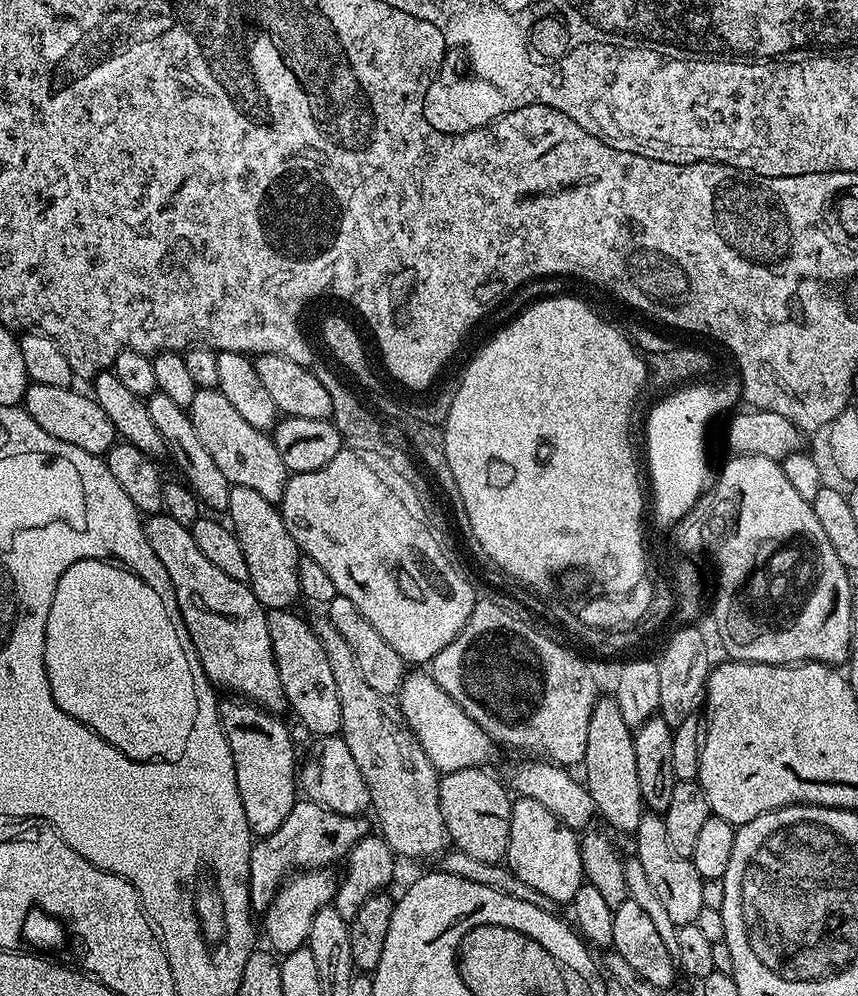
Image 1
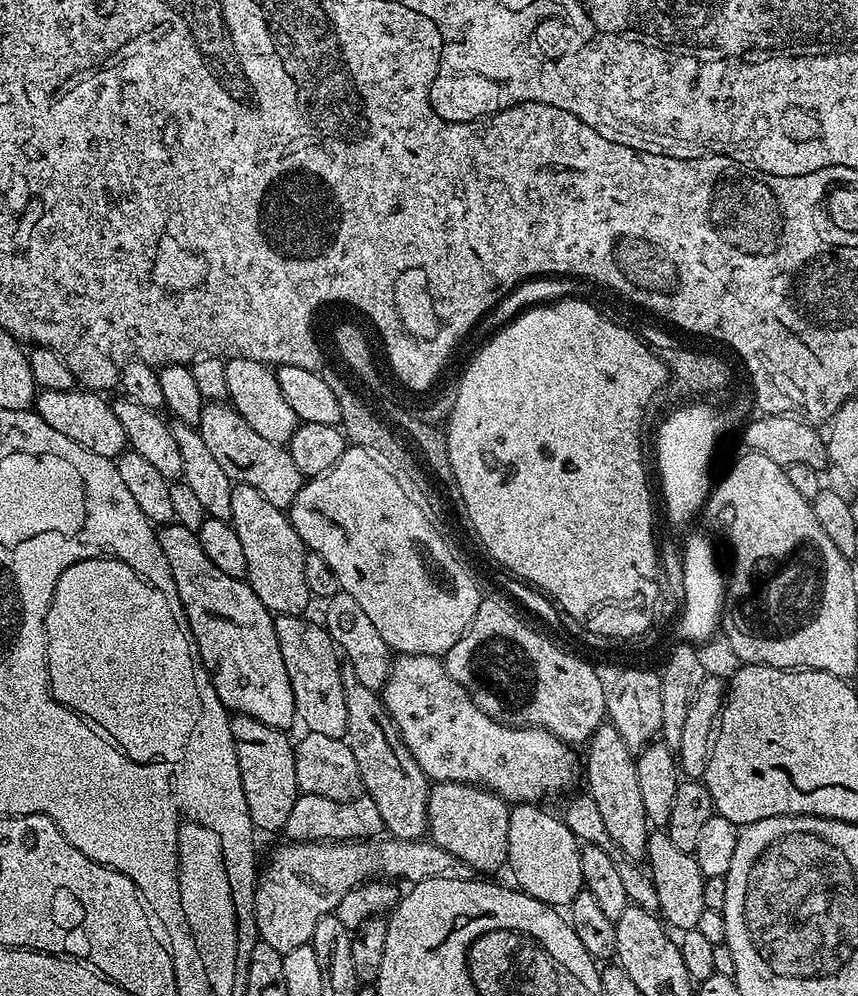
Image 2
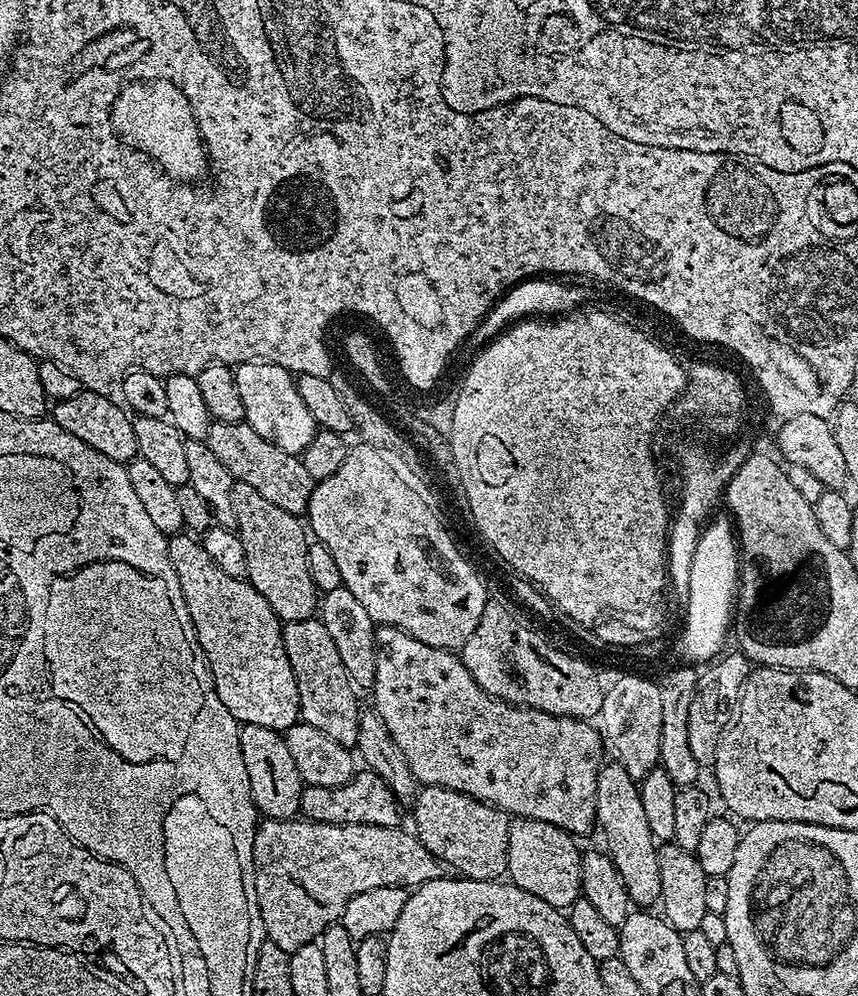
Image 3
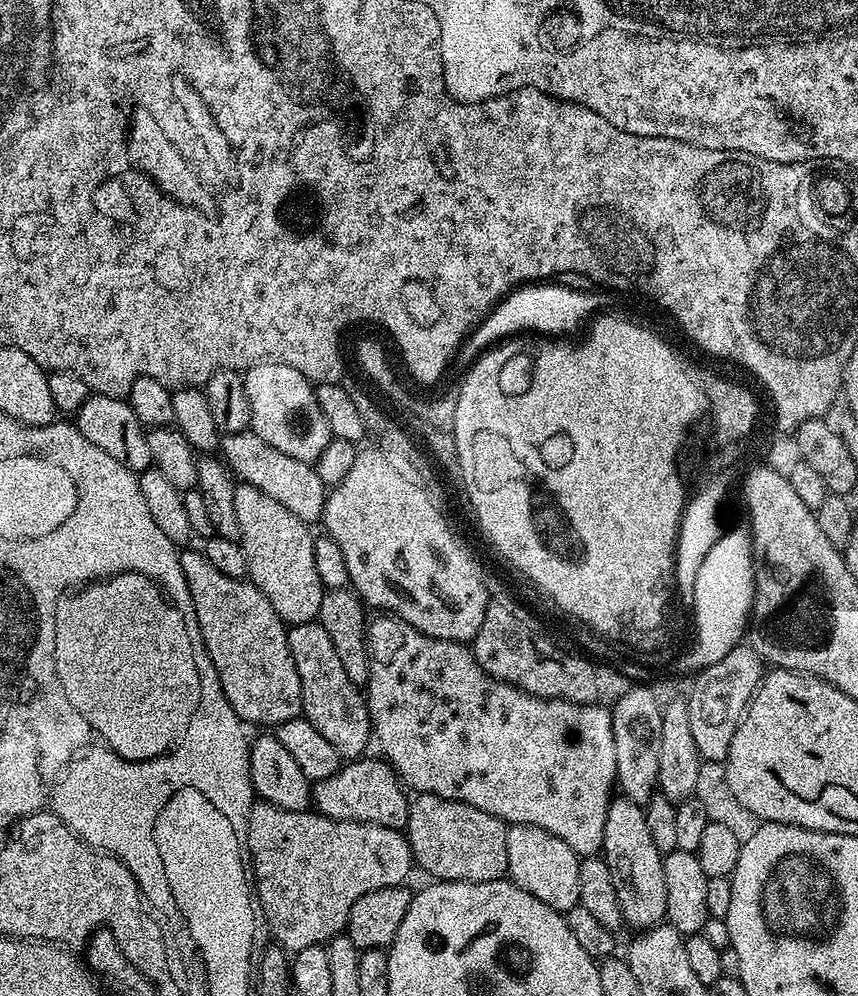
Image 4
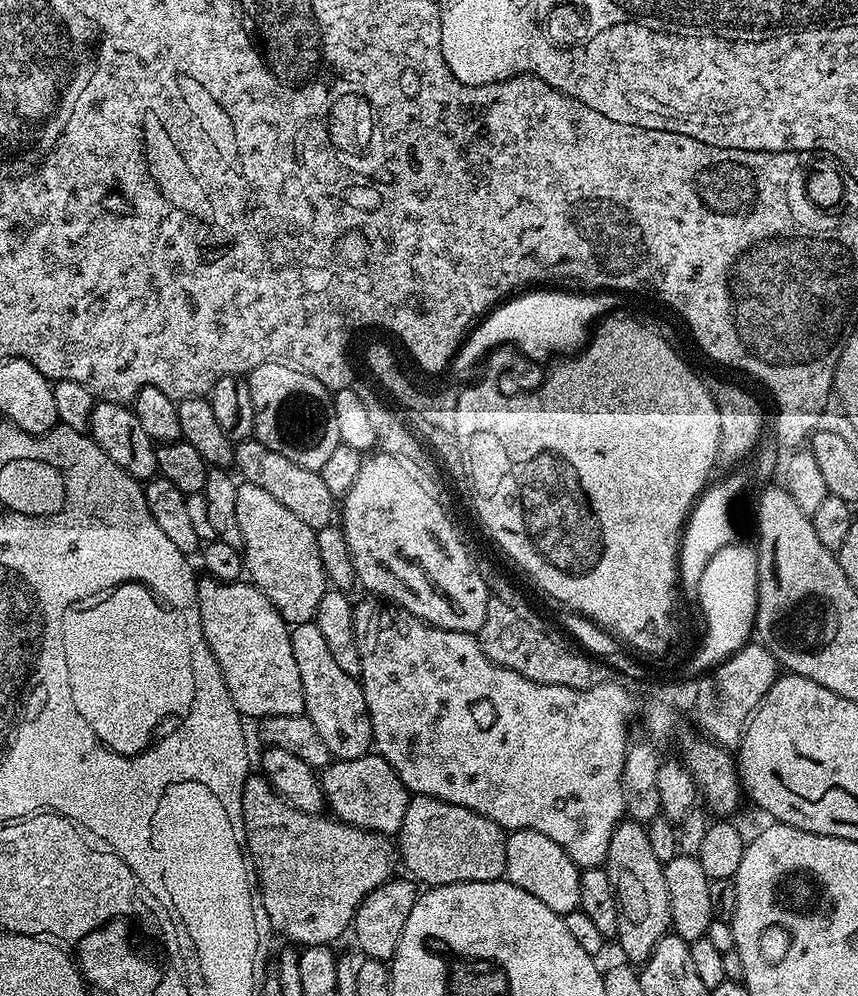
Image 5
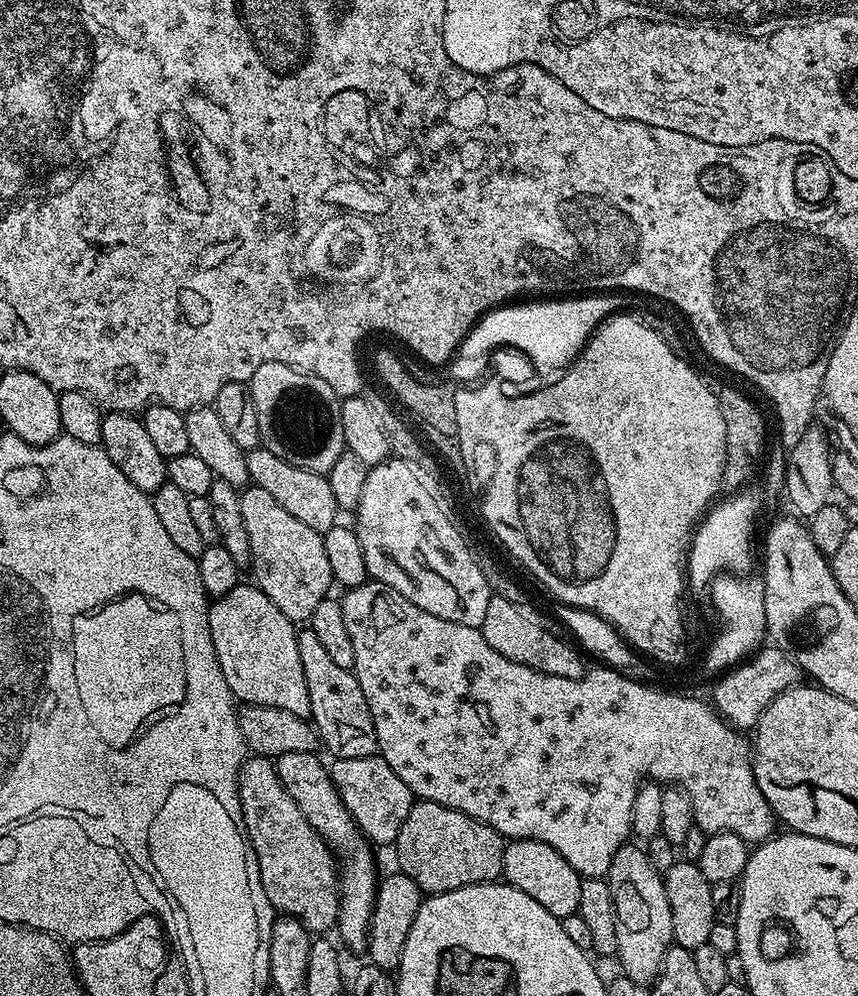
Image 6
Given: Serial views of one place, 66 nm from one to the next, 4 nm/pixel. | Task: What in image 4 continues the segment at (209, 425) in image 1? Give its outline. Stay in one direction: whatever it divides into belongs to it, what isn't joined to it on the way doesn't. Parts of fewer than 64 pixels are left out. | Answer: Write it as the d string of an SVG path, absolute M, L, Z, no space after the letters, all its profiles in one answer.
M251 429L221 437L220 452L224 462L235 477L245 484L257 486L276 502L290 510L300 521L313 525L323 517L328 488L324 485L313 465L300 462L269 446Z

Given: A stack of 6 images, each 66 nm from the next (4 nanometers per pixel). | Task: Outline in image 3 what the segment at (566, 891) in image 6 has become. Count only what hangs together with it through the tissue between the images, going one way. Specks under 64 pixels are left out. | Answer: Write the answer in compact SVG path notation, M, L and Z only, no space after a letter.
M513 819L509 826L509 860L507 879L517 884L526 894L534 894L534 898L542 898L555 908L566 910L579 898L580 895L580 857L581 849L576 849L577 841L571 832L562 830L550 822L538 822L537 820Z

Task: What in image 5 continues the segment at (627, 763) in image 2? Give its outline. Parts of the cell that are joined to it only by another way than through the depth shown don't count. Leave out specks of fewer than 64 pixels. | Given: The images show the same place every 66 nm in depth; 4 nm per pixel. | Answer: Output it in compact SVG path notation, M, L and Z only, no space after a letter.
M627 818L620 821L610 838L606 867L610 882L616 888L616 901L620 907L620 921L615 939L620 940L620 948L629 956L629 961L643 962L652 953L656 943L669 935L672 923L664 865L658 862L658 857L650 847L645 825Z

